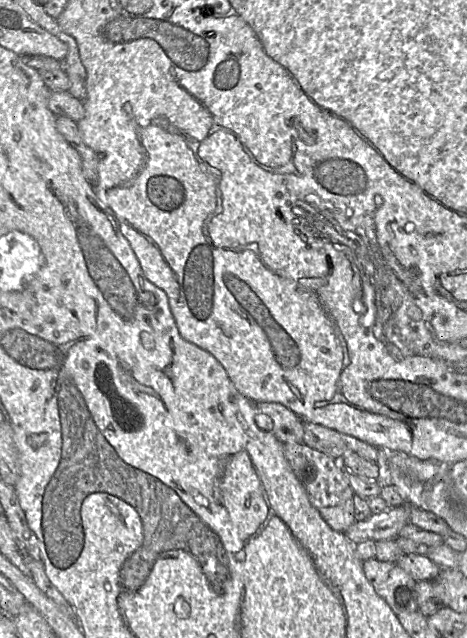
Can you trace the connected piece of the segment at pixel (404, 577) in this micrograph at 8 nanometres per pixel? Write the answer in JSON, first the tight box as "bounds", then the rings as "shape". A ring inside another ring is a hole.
{"bounds":[363,559,418,614],"shape":[[[367,559],[363,561],[363,571],[375,592],[395,614],[418,611],[417,581],[395,562]]]}

